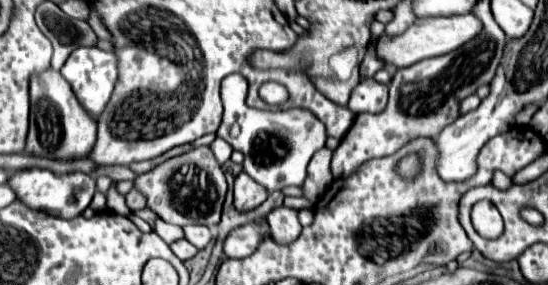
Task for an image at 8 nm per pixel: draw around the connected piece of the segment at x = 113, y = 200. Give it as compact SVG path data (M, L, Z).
M111 186L111 190L107 192L107 208L113 210L113 212L117 212L117 214L121 214L121 216L129 216L129 214L131 214L131 210L129 210L127 204L125 204L125 198L119 196L113 186Z

